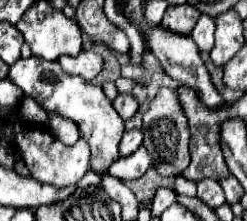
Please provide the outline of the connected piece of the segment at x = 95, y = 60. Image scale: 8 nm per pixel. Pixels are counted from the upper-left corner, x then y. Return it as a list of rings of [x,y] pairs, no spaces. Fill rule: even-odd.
[[[82,50],[80,56],[60,56],[58,62],[64,68],[64,72],[78,74],[86,80],[94,80],[98,76],[98,72],[102,70],[102,64],[104,64],[100,54],[88,52],[88,50]]]

